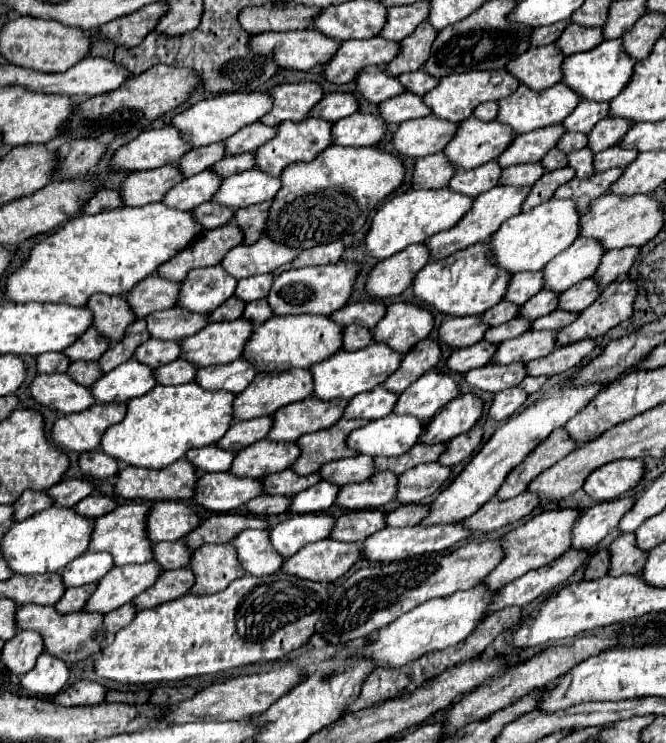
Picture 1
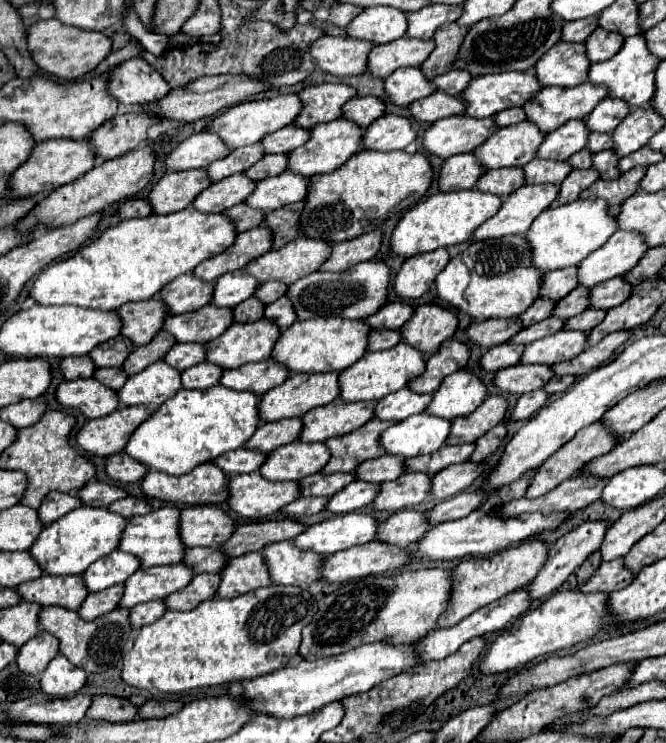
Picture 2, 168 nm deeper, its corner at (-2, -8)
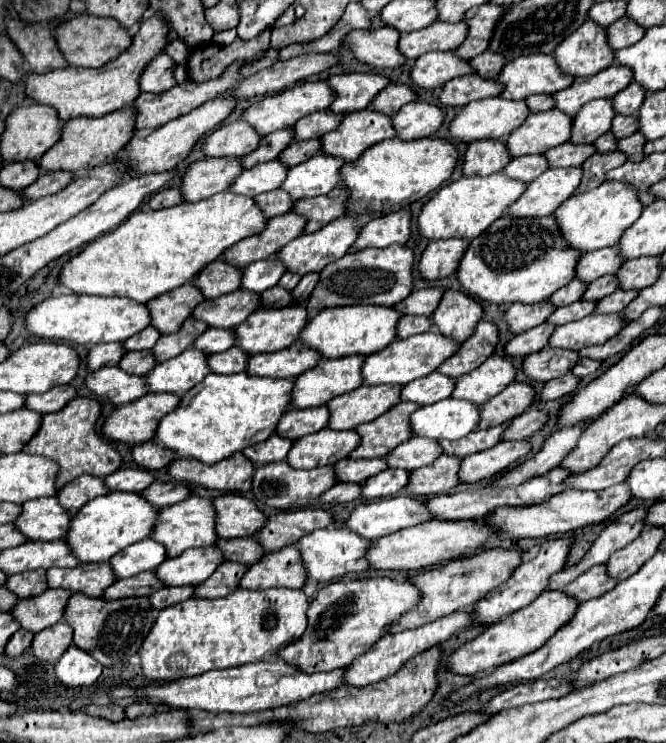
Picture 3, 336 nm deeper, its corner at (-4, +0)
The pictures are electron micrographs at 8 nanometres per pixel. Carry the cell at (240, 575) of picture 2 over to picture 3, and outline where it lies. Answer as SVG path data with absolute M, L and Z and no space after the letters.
M286 546L280 552L268 552L260 562L250 566L240 582L240 588L266 590L266 588L304 588L308 576L302 568L298 548Z

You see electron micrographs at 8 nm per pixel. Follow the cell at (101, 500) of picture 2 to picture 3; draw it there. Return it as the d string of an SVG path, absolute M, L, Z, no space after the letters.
M120 468L118 472L104 478L104 482L110 486L110 490L122 490L122 492L142 492L148 488L148 484L154 482L152 472L144 468Z

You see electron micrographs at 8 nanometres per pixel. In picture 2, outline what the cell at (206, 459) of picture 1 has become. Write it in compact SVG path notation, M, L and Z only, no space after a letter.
M238 448L236 452L226 452L224 456L218 456L214 462L218 464L218 468L224 470L226 476L234 476L234 474L256 472L260 468L260 464L264 462L264 458L266 456L260 452Z

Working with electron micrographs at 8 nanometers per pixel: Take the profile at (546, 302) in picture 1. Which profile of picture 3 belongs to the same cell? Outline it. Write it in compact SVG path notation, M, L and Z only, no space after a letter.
M606 274L592 284L588 284L588 290L584 292L582 300L600 300L602 296L608 296L618 290L618 278L614 274Z

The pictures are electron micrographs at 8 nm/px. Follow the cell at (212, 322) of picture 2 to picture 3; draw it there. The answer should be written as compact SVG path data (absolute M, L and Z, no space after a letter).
M236 290L212 300L204 300L196 306L194 318L206 322L212 328L234 328L242 324L252 312L260 308L260 294Z

